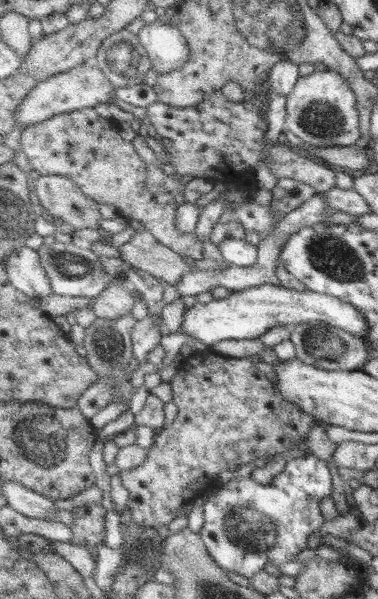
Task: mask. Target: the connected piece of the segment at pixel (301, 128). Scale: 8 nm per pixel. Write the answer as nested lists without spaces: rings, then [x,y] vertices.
[[[326,69],[298,77],[292,92],[286,96],[285,130],[299,137],[303,142],[316,147],[354,146],[360,139],[359,112],[352,89],[338,72]]]

